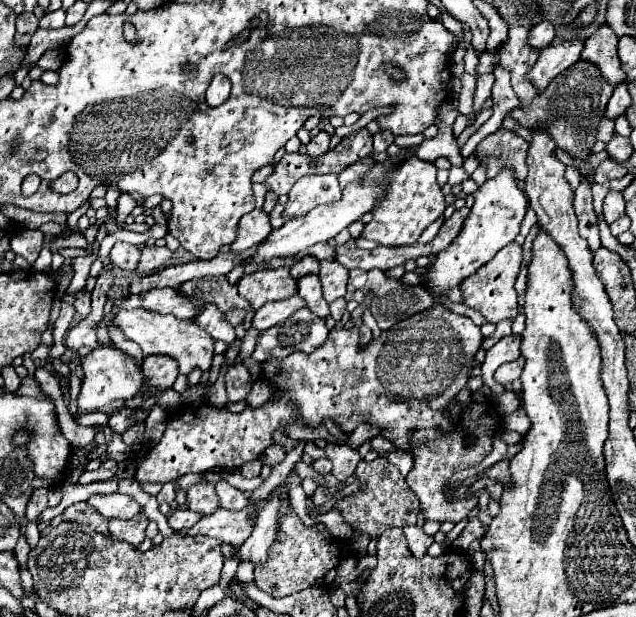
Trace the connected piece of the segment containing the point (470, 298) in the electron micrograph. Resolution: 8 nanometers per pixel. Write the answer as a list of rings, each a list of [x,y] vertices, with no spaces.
[[[517,242],[505,246],[489,264],[481,266],[479,272],[475,272],[473,276],[469,276],[463,284],[463,296],[465,296],[465,304],[475,308],[477,312],[481,312],[487,322],[497,324],[503,318],[515,318],[517,316],[517,292],[515,292],[515,280],[521,272],[521,262],[523,262],[523,250]]]

